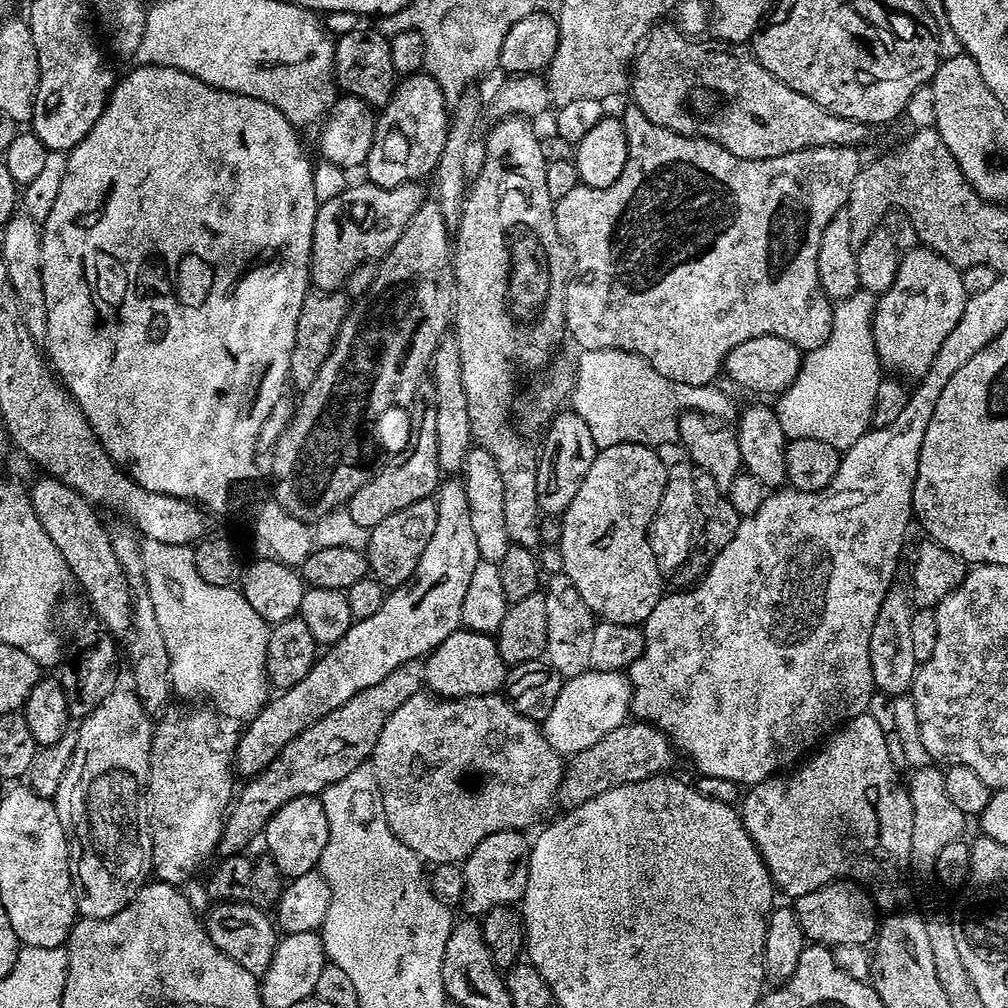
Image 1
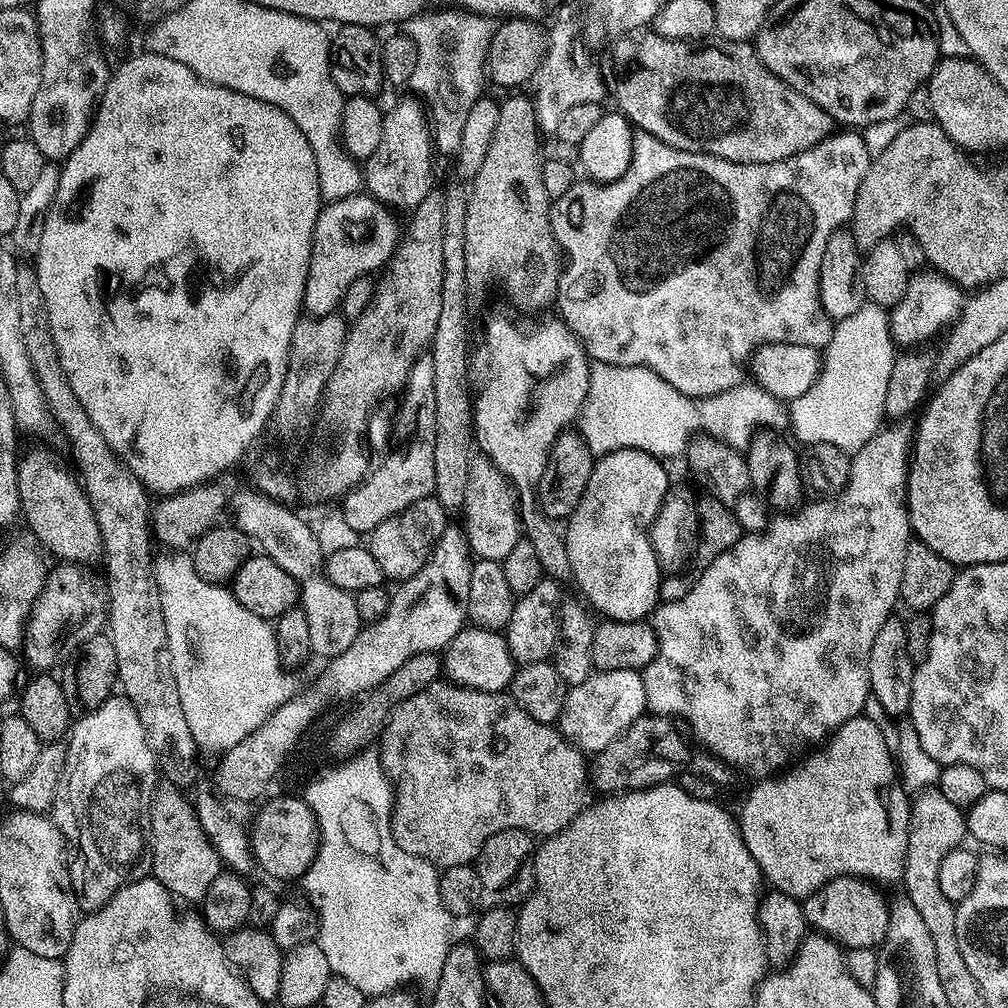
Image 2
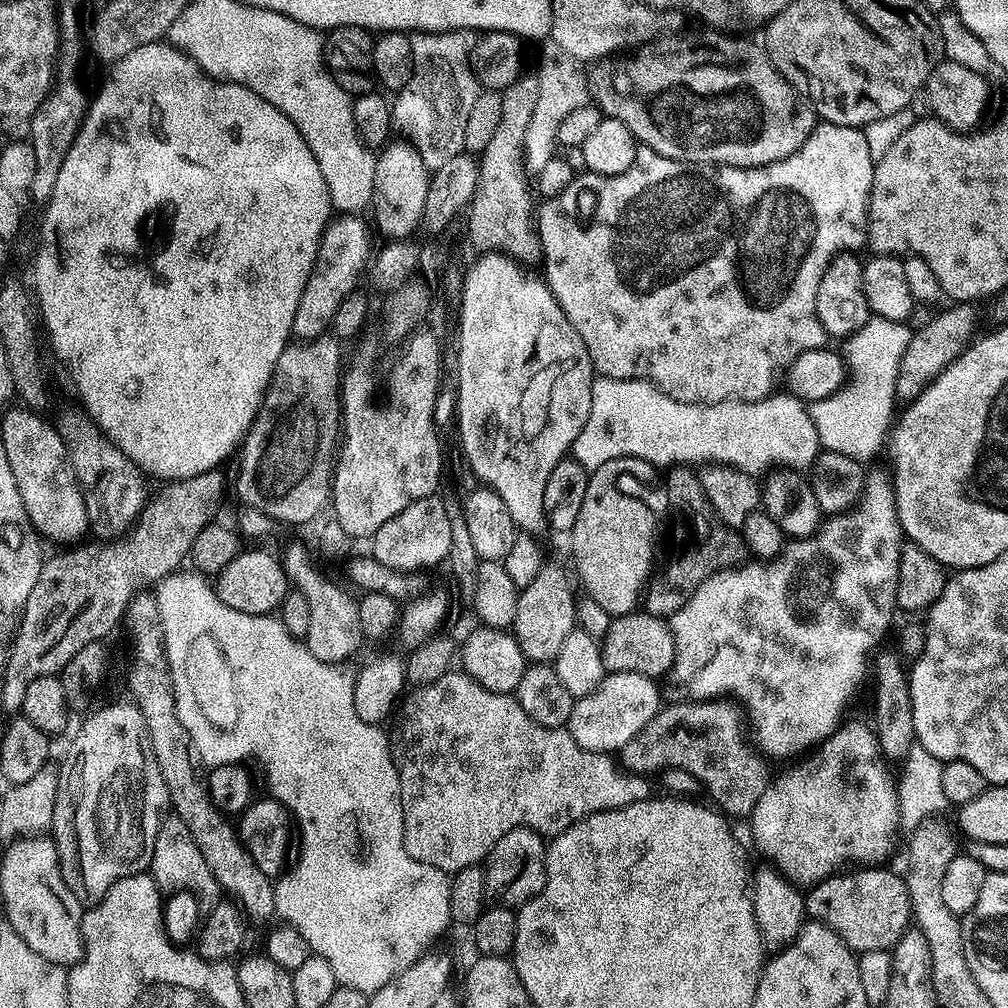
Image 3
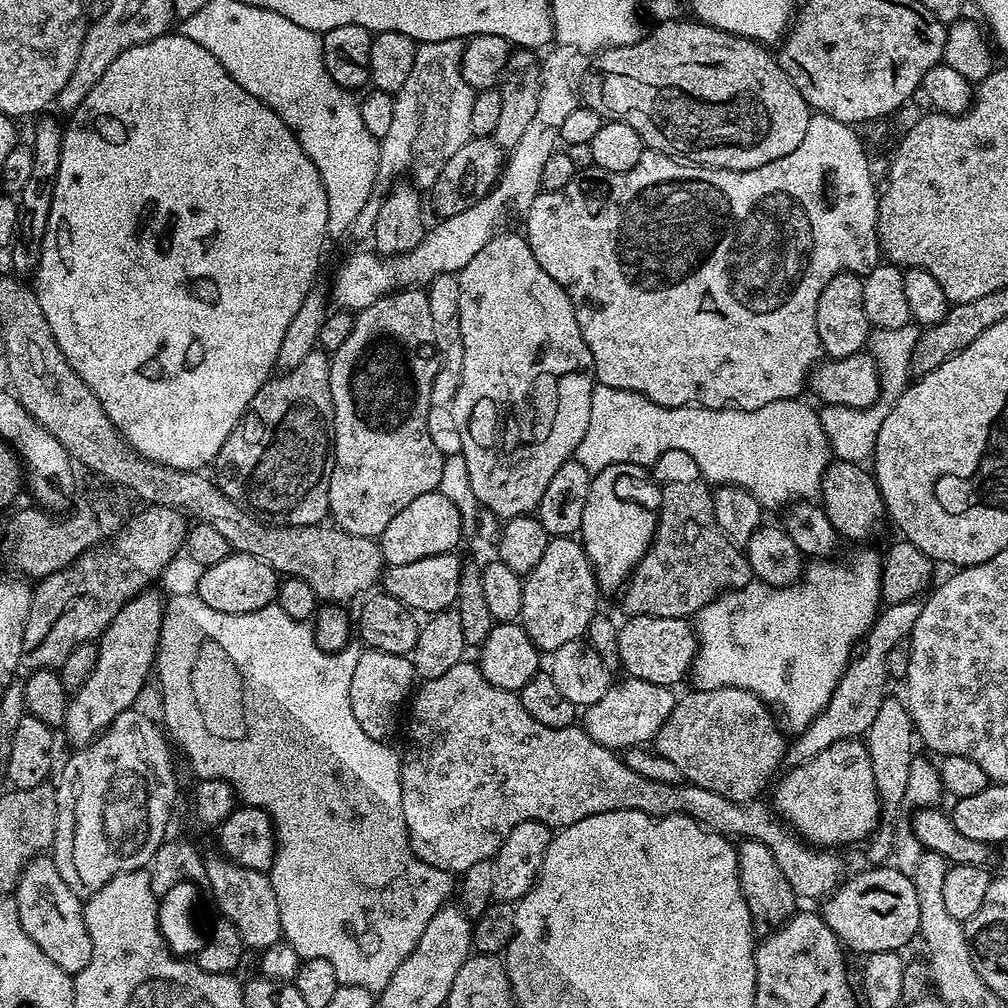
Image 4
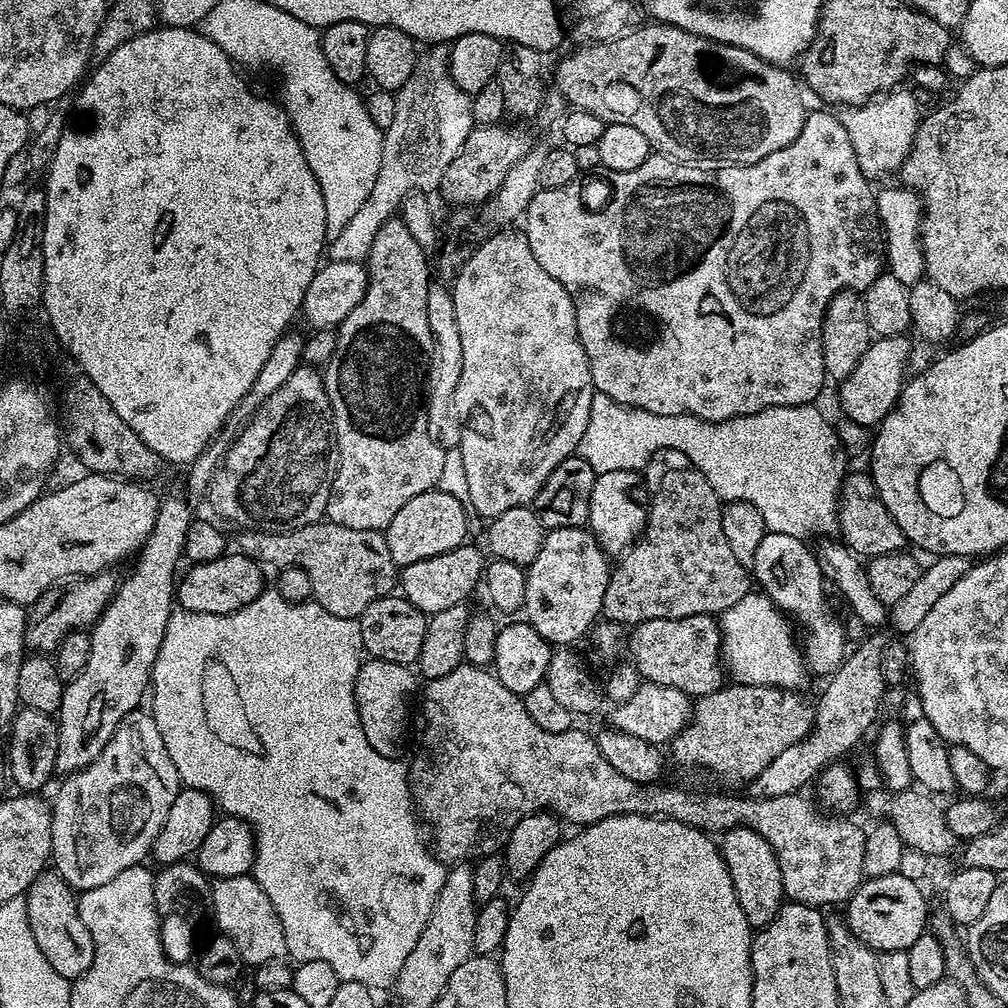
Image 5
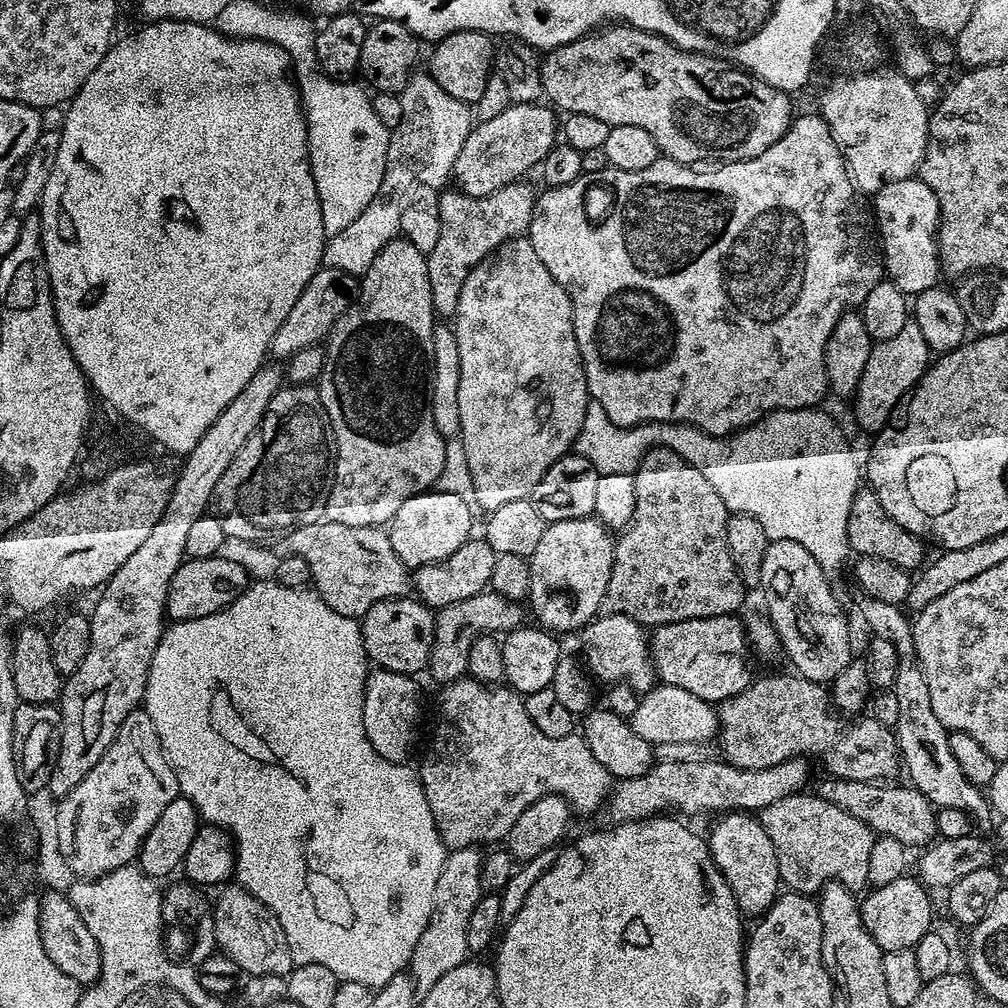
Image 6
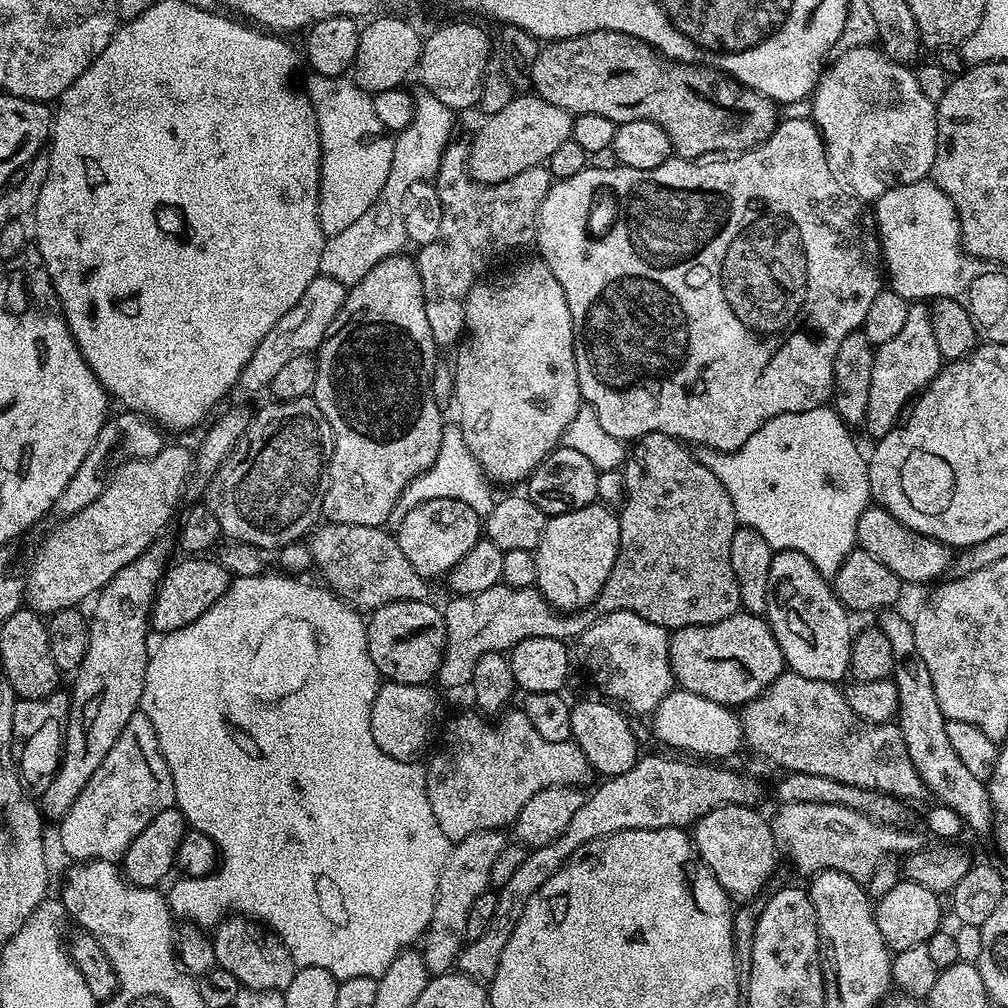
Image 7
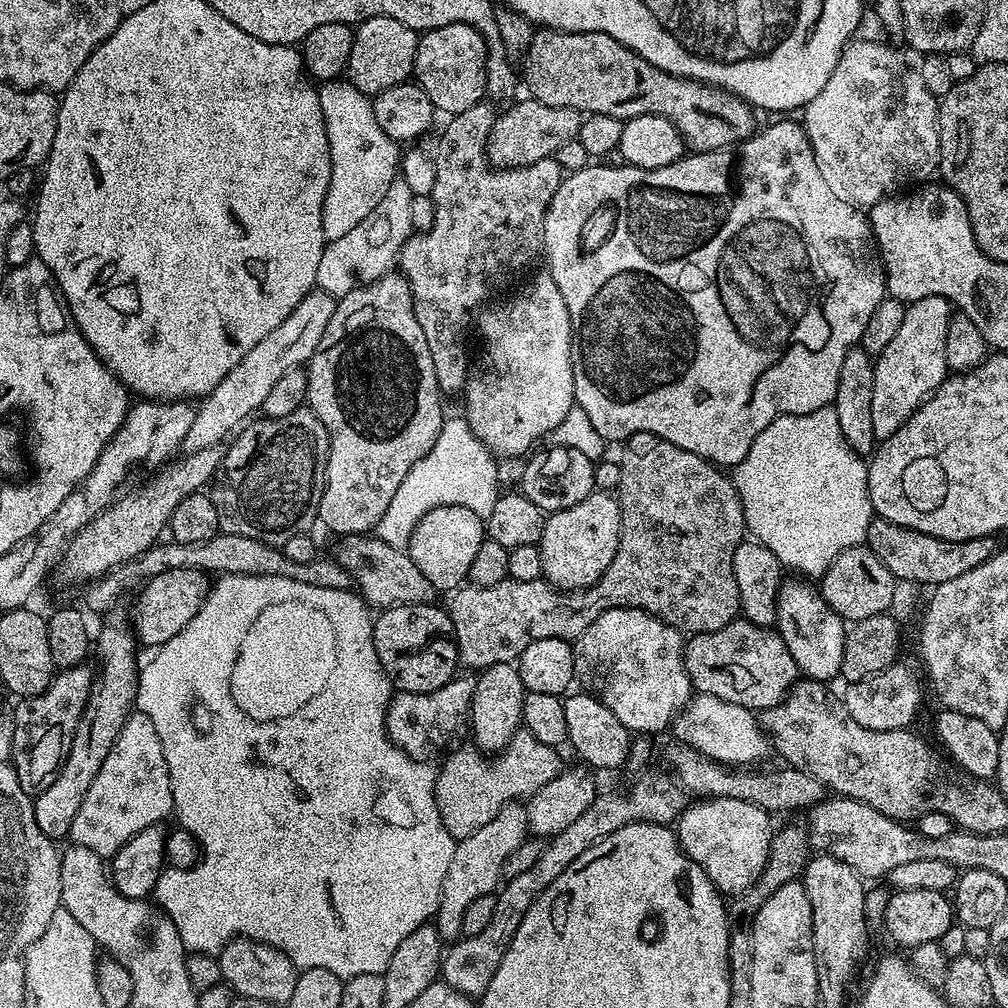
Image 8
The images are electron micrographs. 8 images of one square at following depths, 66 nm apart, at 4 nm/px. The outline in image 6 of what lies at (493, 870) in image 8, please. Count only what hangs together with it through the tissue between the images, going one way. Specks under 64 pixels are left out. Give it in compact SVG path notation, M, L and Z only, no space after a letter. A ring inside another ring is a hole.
M479 847L454 849L445 855L438 886L434 886L430 922L426 930L422 930L422 938L418 938L418 946L414 946L412 955L410 975L416 981L417 993L428 992L430 986L438 982L438 978L450 974L454 966L463 964L469 959L466 926L470 926L470 914L474 914L474 906L478 906L482 895L480 871L483 865Z

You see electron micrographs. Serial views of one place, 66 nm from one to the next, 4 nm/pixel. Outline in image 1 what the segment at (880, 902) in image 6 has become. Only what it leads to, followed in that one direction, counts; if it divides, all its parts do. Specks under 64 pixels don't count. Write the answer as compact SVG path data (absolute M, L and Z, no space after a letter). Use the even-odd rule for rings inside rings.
M835 880L823 884L818 890L810 890L810 894L795 897L794 911L804 931L805 941L814 944L868 946L878 932L878 909L871 895L851 880Z

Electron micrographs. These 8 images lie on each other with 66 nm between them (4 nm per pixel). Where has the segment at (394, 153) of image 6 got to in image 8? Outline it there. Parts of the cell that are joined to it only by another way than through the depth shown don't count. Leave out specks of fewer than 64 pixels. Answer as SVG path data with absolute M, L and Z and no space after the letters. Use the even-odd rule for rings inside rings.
M398 178L390 184L386 196L374 206L369 217L362 218L358 226L354 226L345 237L327 241L322 259L318 262L317 287L339 298L387 275L395 267L402 245L414 232L412 197L409 186Z

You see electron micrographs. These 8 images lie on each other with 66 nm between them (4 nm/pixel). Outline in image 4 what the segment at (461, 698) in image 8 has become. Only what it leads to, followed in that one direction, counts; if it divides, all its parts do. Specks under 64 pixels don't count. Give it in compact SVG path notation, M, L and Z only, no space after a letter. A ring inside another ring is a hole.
M363 649L350 680L350 706L358 726L361 726L370 738L385 741L396 724L402 702L405 703L411 695L415 682L415 664L411 657L386 654L385 651L376 649Z

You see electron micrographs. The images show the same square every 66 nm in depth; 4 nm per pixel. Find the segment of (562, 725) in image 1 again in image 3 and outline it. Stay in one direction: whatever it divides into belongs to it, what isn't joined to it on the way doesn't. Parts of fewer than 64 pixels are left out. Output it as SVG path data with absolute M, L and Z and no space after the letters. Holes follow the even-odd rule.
M613 672L605 675L599 688L596 688L592 693L579 697L572 705L572 713L566 727L569 734L574 738L574 742L578 742L578 746L582 746L591 752L619 753L620 749L626 746L626 742L635 738L638 730L642 730L642 726L646 726L646 722L650 722L650 718L654 718L654 714L660 712L662 699L660 700L660 688L656 684L659 683L653 677L642 674Z

